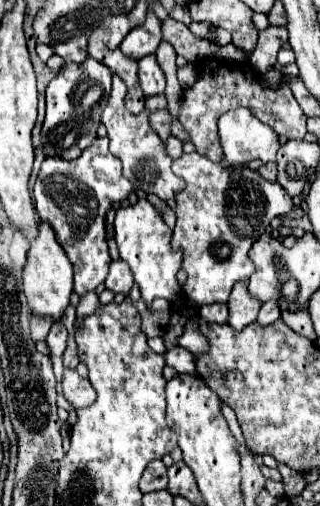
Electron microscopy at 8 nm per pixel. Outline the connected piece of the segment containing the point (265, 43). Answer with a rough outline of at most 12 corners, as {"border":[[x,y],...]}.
{"border":[[286,27],[260,31],[248,63],[264,75],[276,63],[276,53],[288,39]]}

